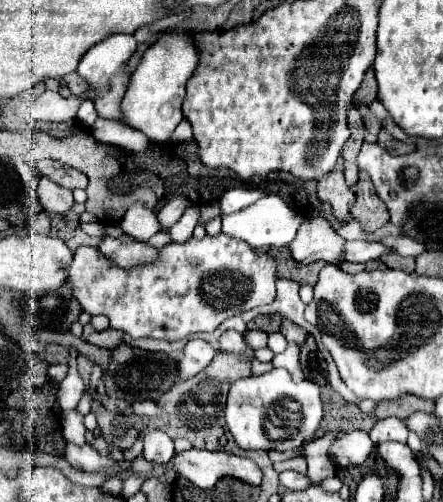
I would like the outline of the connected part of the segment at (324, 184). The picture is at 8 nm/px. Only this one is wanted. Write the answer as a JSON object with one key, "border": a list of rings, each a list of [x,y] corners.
{"border":[[[332,170],[330,174],[324,174],[316,184],[316,194],[322,202],[328,202],[334,210],[334,216],[338,220],[344,220],[348,216],[348,208],[354,202],[356,194],[346,184],[344,174],[340,170]]]}

